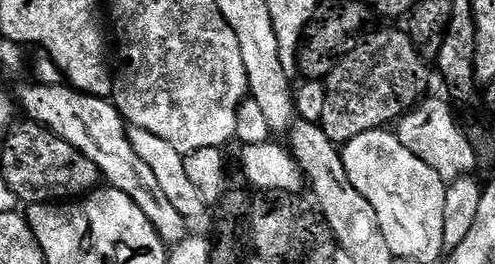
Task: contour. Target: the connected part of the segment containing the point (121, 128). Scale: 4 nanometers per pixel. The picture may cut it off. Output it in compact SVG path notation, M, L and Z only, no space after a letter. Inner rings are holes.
M37 82L30 83L18 94L19 105L22 106L31 121L40 123L46 129L60 136L66 143L71 144L82 155L87 156L96 164L101 177L113 189L124 192L136 204L144 216L156 228L156 232L167 244L183 242L188 237L188 219L176 212L176 207L164 196L160 184L152 168L144 162L136 150L132 148L129 129L113 101L93 97L82 91L75 90L68 84L46 85Z

